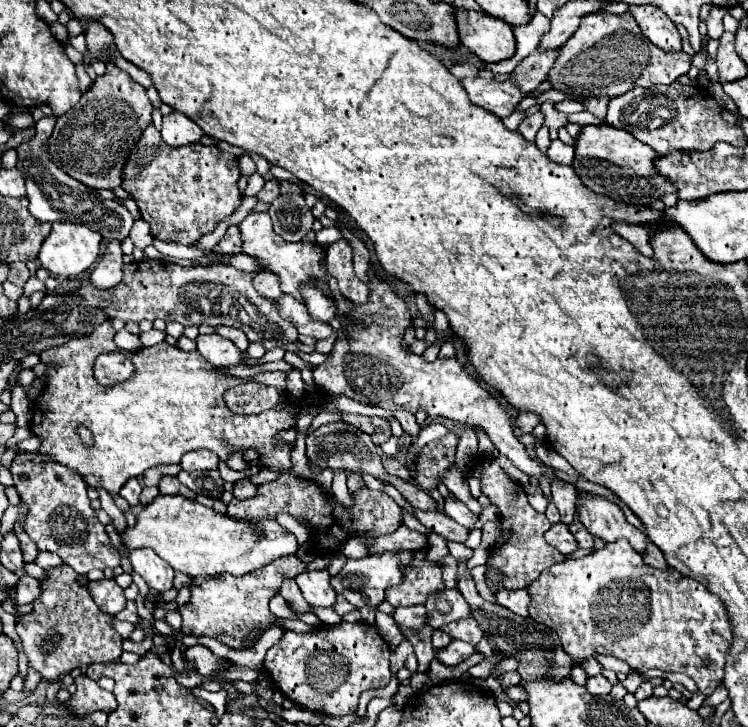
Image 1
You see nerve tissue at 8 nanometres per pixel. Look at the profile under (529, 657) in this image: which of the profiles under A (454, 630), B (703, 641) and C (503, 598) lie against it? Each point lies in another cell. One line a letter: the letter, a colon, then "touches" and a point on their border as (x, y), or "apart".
A: touches (478, 623)
B: touches (555, 633)
C: touches (511, 610)

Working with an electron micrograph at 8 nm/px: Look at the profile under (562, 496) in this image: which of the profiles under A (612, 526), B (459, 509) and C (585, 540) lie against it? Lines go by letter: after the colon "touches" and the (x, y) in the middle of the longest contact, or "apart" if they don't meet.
A: touches (575, 502)
B: apart
C: touches (573, 520)

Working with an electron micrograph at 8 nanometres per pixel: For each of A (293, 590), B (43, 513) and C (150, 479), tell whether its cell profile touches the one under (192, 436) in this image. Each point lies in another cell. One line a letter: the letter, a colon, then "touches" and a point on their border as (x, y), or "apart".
A: apart
B: touches (65, 465)
C: touches (145, 471)

